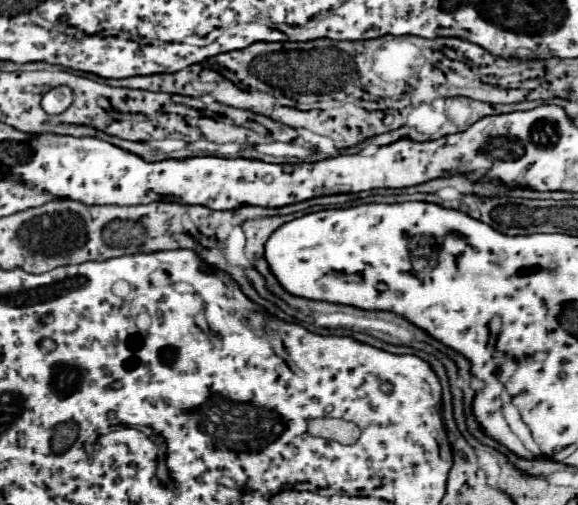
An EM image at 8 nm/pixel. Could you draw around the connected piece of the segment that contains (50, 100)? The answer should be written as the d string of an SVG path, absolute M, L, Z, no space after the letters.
M66 85L62 87L54 87L50 89L44 97L42 97L42 109L50 115L58 115L62 113L66 107L70 107L74 101L74 93L72 89L68 89Z

